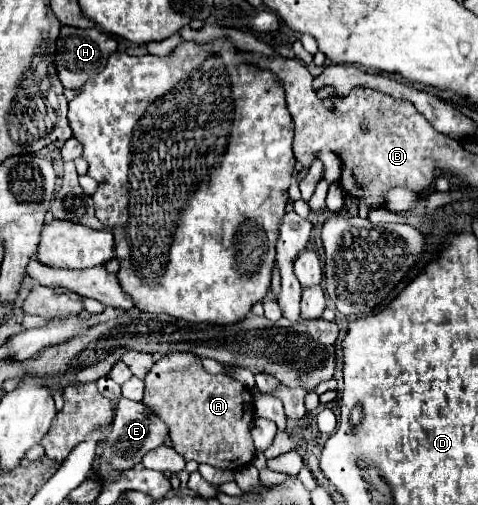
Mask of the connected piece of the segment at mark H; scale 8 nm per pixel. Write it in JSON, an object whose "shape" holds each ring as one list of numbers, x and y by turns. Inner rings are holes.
{"shape":[[62,27,56,41,54,63,58,69,58,79,62,79,64,89,78,89,84,85,94,73,100,73,108,61,108,57,116,51,118,43,112,35,106,35,98,29,78,29,78,27]]}

